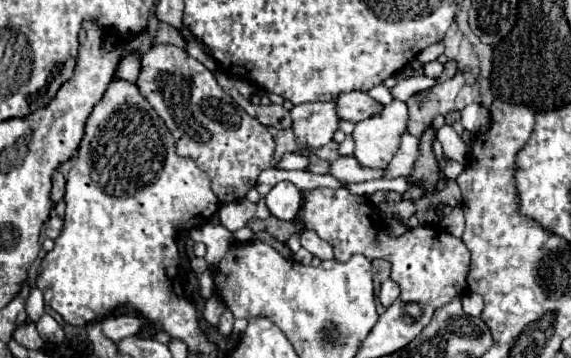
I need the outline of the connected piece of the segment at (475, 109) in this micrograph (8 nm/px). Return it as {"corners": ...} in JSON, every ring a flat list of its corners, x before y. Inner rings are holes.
{"corners":[[471,103,461,111,461,123,473,135,483,133,489,129,489,109,479,103]]}

